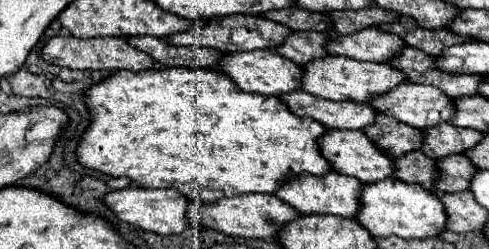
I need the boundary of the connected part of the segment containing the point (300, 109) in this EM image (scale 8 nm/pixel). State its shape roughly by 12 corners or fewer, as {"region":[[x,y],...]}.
{"region":[[296,89],[280,95],[298,117],[328,129],[364,129],[366,103],[328,101]]}

